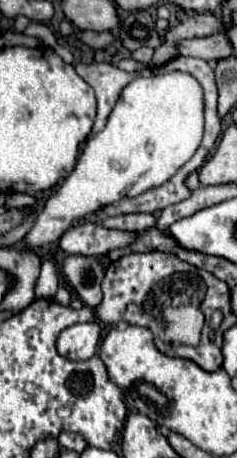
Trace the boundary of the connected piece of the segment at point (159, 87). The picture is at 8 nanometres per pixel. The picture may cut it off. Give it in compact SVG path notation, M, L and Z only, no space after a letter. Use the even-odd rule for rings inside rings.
M171 71L163 75L137 77L135 81L131 81L119 95L119 101L115 103L105 129L87 139L71 175L61 183L57 191L51 193L43 211L37 213L33 229L25 235L27 247L35 249L45 243L57 241L63 231L67 231L73 223L85 219L87 215L99 213L107 205L117 203L123 197L137 197L141 193L147 193L147 189L155 189L167 183L195 155L195 149L203 139L203 109L203 89L199 81L195 81L195 77L191 77L189 73Z

